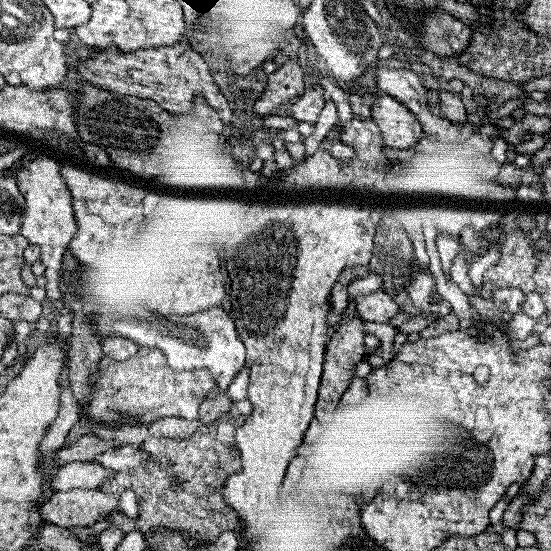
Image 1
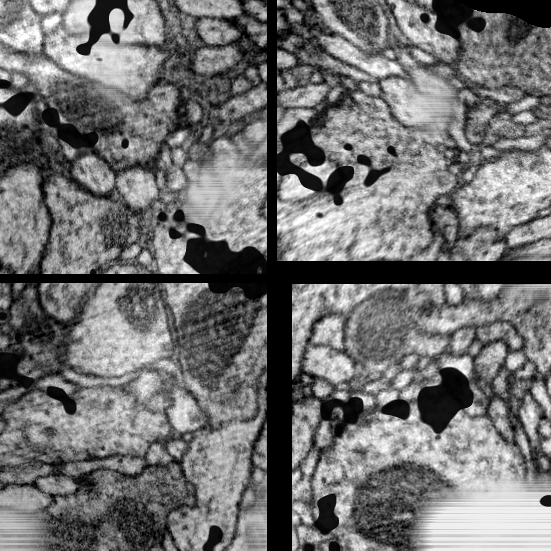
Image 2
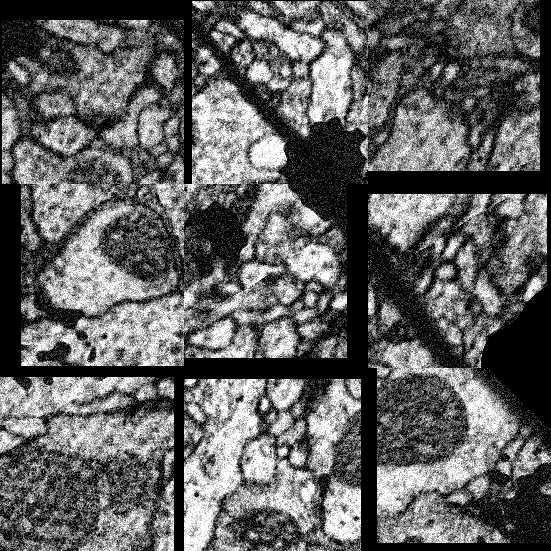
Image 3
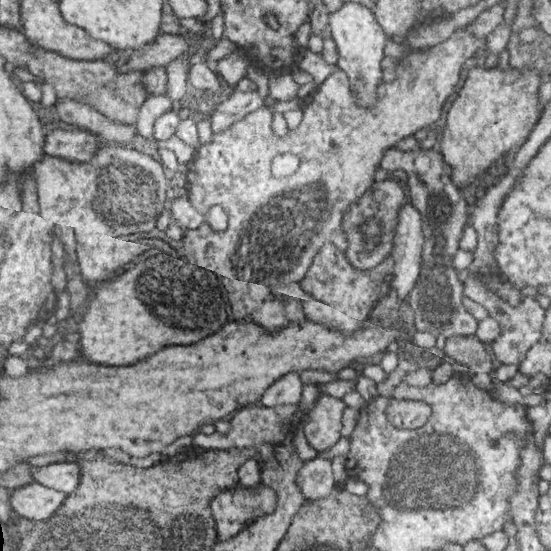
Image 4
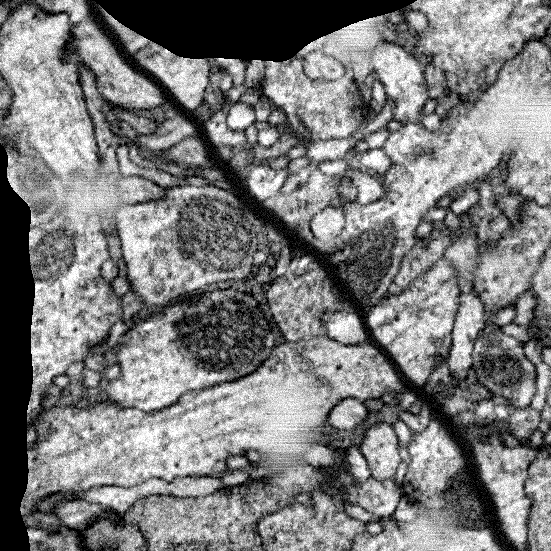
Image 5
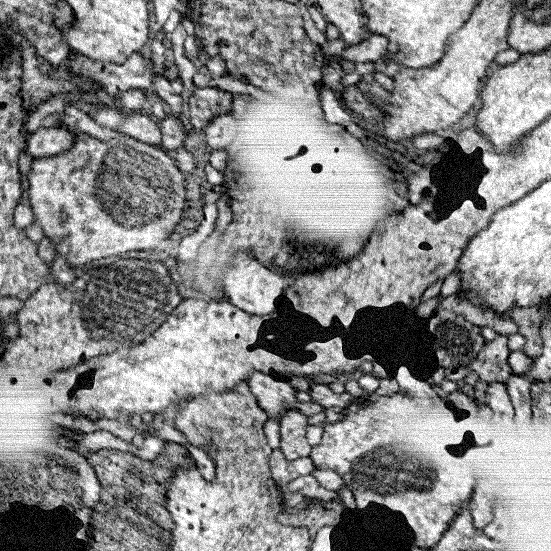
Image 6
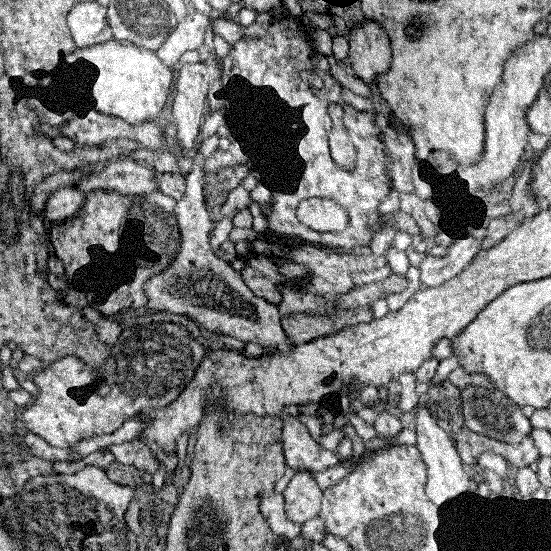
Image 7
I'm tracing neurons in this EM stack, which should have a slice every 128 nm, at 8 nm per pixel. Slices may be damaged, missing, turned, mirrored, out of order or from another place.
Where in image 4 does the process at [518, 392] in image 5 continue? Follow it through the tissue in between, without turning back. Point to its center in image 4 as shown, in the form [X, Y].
[437, 299]

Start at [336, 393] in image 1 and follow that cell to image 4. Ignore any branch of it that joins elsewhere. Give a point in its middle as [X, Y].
[323, 425]

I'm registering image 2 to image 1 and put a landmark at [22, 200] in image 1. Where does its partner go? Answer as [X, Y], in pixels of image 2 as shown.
[0, 228]

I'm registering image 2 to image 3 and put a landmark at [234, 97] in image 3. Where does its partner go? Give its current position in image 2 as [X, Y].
[237, 153]

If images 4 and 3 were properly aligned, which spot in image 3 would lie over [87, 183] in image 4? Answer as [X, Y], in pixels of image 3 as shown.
[58, 171]

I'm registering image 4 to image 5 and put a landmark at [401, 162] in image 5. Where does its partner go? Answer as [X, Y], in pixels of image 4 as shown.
[350, 106]

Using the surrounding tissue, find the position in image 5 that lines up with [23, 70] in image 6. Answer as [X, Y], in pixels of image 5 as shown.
[87, 123]

